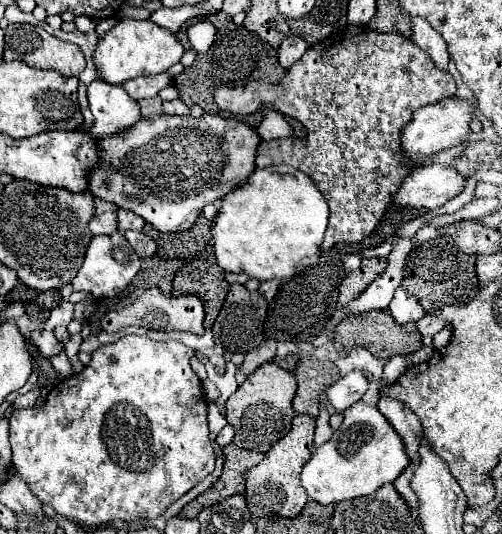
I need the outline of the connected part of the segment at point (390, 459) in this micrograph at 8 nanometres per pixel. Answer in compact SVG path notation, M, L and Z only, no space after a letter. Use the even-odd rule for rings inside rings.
M359 401L345 409L343 415L345 419L341 427L327 443L313 449L311 459L301 471L301 485L305 487L309 499L321 505L371 495L385 483L393 483L409 465L401 437L393 427L389 427L389 421L379 413L377 407Z

